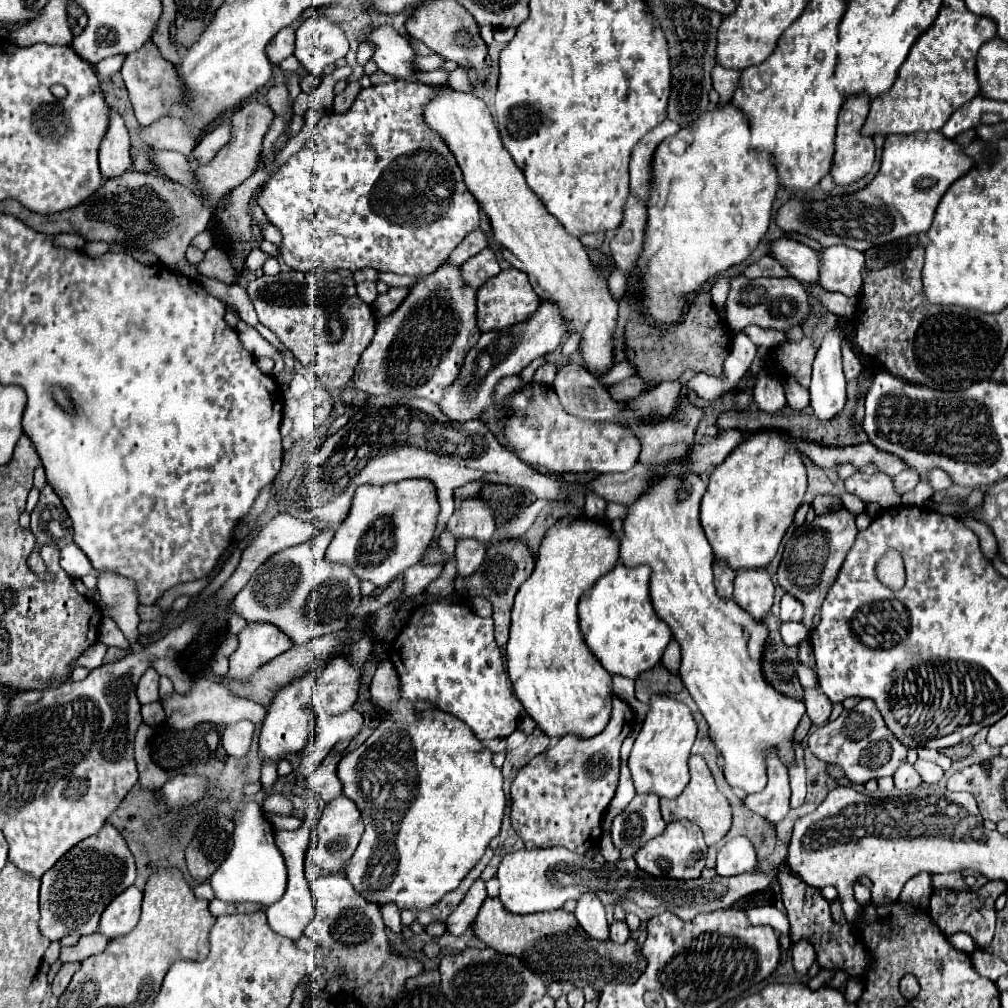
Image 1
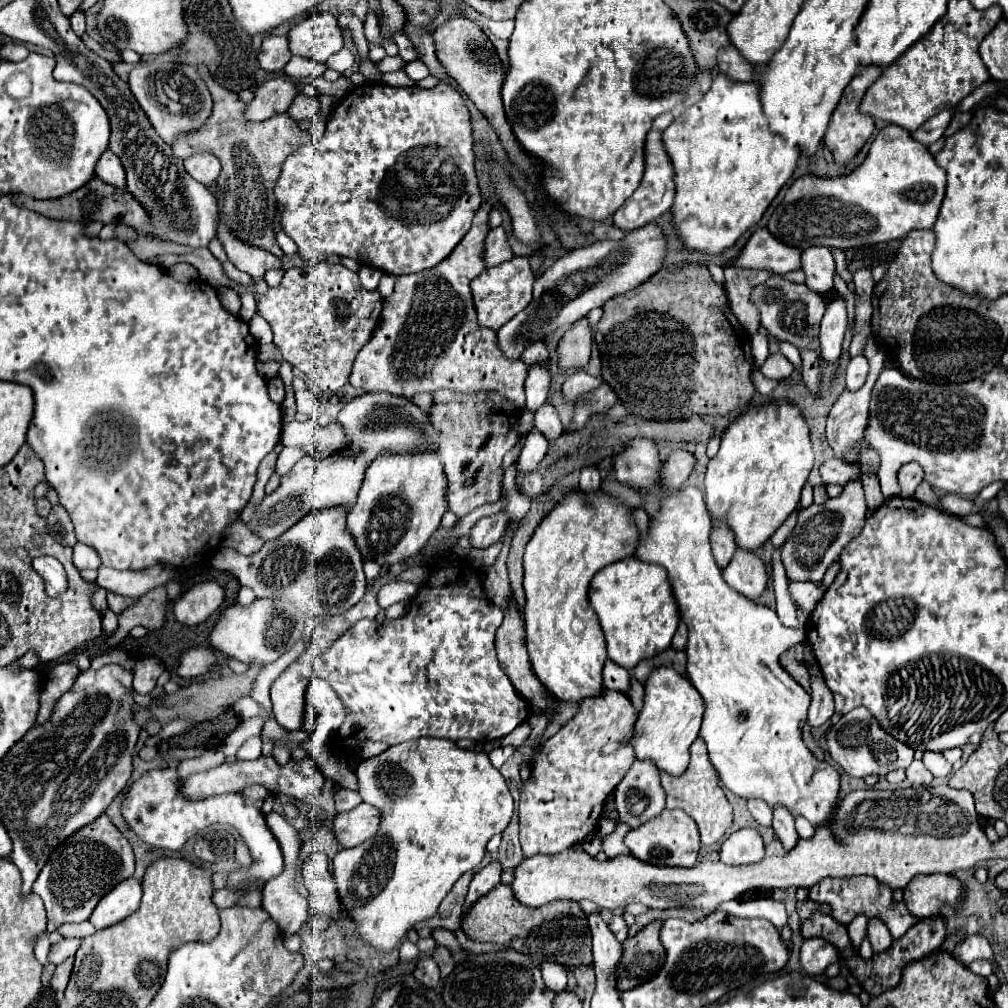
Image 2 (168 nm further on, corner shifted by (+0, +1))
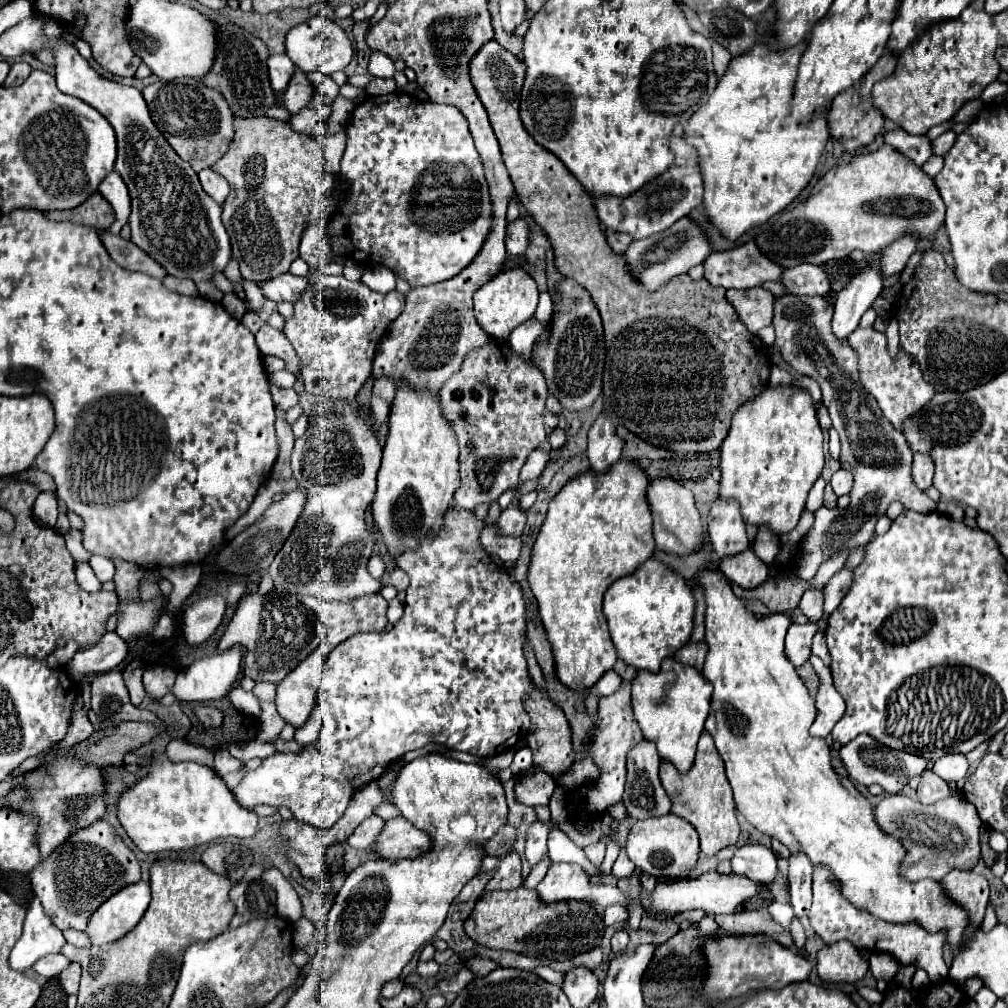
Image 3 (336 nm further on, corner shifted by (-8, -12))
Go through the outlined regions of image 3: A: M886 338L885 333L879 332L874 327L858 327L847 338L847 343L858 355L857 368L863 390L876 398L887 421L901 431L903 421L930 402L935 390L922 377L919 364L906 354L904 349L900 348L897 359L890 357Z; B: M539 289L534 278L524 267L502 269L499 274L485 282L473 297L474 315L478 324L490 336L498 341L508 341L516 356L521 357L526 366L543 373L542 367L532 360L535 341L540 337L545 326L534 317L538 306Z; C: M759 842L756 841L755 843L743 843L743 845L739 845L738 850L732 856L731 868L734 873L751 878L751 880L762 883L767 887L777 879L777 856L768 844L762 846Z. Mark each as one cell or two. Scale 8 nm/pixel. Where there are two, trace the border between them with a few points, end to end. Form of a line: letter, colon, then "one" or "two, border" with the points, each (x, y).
A: one
B: two, border (534, 318), (519, 325), (506, 338), (507, 340)
C: one

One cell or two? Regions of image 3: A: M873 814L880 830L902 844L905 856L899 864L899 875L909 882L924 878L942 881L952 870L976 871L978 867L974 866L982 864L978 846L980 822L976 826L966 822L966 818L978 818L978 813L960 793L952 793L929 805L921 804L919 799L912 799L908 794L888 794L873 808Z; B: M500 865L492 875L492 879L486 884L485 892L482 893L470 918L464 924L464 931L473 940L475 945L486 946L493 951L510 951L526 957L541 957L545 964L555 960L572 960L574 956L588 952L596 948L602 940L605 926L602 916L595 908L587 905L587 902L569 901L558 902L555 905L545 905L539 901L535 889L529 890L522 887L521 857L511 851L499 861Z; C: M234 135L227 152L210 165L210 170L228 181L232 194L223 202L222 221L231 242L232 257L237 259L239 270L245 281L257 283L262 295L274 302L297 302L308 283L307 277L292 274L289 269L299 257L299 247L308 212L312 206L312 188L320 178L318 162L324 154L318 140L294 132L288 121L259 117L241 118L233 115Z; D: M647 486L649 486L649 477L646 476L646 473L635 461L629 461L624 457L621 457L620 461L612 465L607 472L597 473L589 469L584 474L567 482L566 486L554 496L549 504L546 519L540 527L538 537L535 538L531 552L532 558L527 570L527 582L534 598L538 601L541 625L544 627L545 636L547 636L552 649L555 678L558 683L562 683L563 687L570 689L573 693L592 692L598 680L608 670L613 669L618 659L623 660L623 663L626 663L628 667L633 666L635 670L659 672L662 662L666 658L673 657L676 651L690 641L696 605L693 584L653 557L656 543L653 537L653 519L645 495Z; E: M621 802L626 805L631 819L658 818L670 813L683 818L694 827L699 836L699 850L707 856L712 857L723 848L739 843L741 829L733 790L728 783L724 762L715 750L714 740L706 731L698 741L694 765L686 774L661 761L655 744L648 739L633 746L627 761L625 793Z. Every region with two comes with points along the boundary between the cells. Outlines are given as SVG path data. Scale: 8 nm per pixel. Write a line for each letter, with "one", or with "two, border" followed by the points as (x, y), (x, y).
A: one
B: two, border (521, 887), (503, 889), (485, 892)
C: two, border (288, 271), (272, 277), (257, 283)
D: two, border (653, 557), (646, 559), (630, 573), (616, 579), (603, 594), (602, 612), (618, 658)
E: two, border (661, 761), (658, 768), (658, 777), (664, 792), (671, 802), (671, 812)

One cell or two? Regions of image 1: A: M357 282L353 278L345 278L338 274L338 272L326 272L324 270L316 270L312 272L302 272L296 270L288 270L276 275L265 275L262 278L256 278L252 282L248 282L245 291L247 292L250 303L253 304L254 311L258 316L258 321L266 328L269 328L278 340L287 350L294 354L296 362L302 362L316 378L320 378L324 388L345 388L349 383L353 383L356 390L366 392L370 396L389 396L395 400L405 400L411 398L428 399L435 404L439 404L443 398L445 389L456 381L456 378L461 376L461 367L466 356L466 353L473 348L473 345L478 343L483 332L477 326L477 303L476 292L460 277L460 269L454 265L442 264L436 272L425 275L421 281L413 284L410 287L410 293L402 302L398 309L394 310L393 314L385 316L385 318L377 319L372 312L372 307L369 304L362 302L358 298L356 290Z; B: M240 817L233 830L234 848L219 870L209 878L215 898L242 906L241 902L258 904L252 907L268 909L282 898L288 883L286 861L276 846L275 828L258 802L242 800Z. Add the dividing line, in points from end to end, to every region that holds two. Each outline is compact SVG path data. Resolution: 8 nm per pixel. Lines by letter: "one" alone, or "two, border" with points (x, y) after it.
A: two, border (378, 320), (369, 344), (358, 358), (351, 382)
B: one

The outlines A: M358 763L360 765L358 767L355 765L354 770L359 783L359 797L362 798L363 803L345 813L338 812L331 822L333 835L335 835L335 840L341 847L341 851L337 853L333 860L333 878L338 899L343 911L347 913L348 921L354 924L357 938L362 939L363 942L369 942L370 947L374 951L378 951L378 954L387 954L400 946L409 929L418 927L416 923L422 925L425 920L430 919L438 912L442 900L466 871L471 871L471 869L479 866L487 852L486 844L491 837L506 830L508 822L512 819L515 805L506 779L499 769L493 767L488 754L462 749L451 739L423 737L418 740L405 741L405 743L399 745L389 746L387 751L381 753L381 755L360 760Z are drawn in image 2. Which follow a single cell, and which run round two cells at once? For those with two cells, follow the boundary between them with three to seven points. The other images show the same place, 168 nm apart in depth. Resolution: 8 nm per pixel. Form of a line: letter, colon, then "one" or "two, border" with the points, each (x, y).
A: two, border (363, 802), (372, 804), (381, 814), (378, 831), (355, 846), (341, 848)

